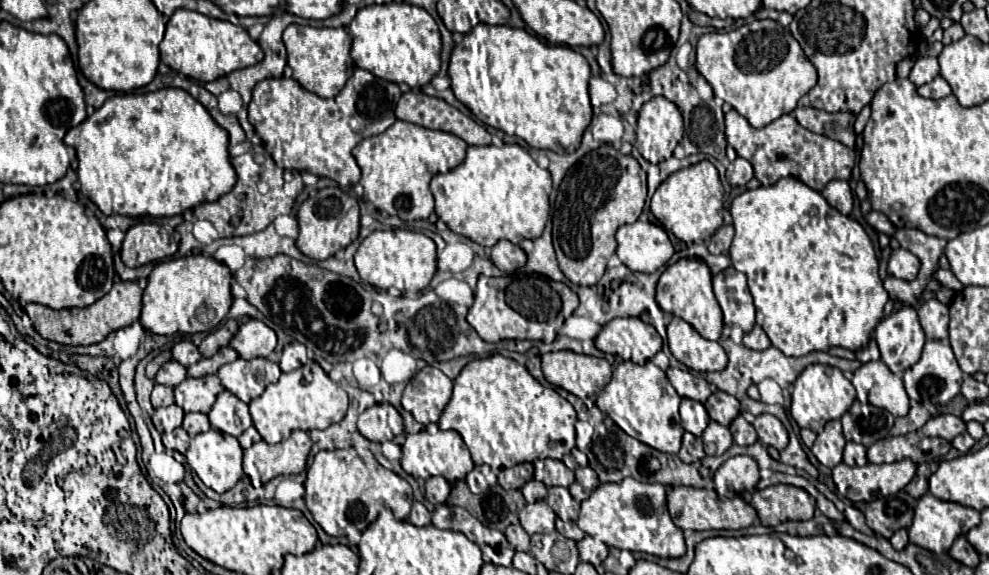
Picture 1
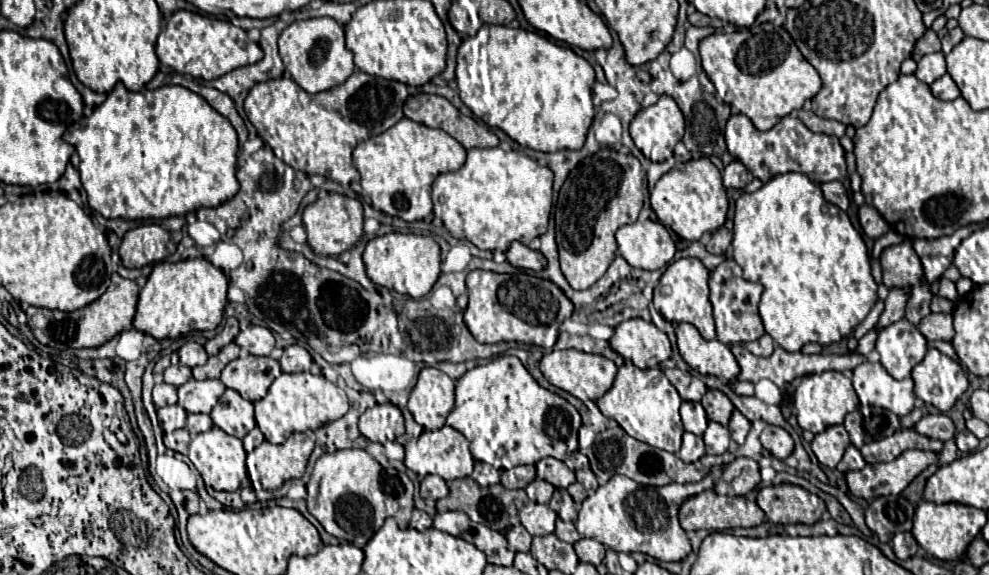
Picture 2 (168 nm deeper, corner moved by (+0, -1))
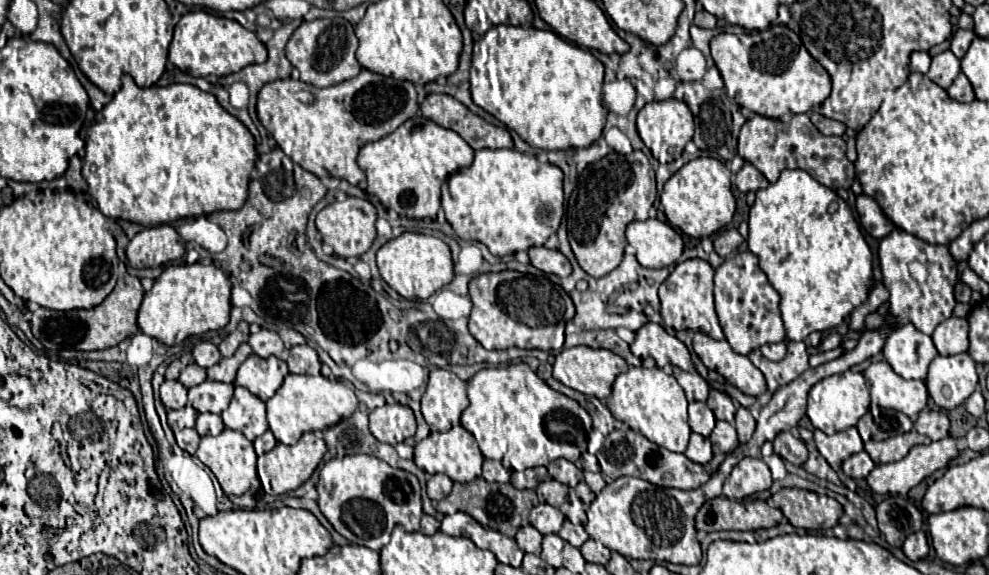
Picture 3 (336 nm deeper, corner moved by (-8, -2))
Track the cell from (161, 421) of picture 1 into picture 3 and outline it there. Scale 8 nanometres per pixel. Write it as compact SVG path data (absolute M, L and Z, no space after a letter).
M188 403L183 408L168 412L167 421L172 430L193 428L196 424L197 415L198 412Z

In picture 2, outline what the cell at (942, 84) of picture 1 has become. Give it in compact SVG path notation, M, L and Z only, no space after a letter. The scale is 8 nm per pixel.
M944 74L938 80L934 80L930 84L930 92L940 100L956 100L960 96L960 90L954 84L954 80L950 78L950 74Z

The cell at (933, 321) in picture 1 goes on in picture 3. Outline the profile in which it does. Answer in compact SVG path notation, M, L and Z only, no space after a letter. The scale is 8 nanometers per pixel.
M950 317L936 327L932 341L940 355L958 355L968 351L968 321Z

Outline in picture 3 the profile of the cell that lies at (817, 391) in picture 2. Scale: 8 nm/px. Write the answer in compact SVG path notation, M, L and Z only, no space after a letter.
M844 371L838 375L830 375L818 381L808 393L808 417L812 425L824 431L826 435L834 435L838 431L854 427L868 409L870 409L870 389L862 373Z

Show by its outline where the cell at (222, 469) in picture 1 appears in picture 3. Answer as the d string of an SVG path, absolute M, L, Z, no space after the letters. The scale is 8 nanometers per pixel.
M224 429L218 437L202 437L200 447L196 451L196 457L210 467L210 471L216 475L216 479L222 485L222 491L226 495L244 495L250 489L250 483L258 477L256 475L256 453L250 439L246 439L240 431Z

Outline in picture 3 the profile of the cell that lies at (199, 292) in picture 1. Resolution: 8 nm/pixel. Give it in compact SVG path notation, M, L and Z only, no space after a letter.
M212 263L170 265L156 279L154 287L144 293L144 301L138 311L138 327L142 333L162 341L164 345L178 345L190 335L222 329L230 319L230 291L232 285L226 273Z

